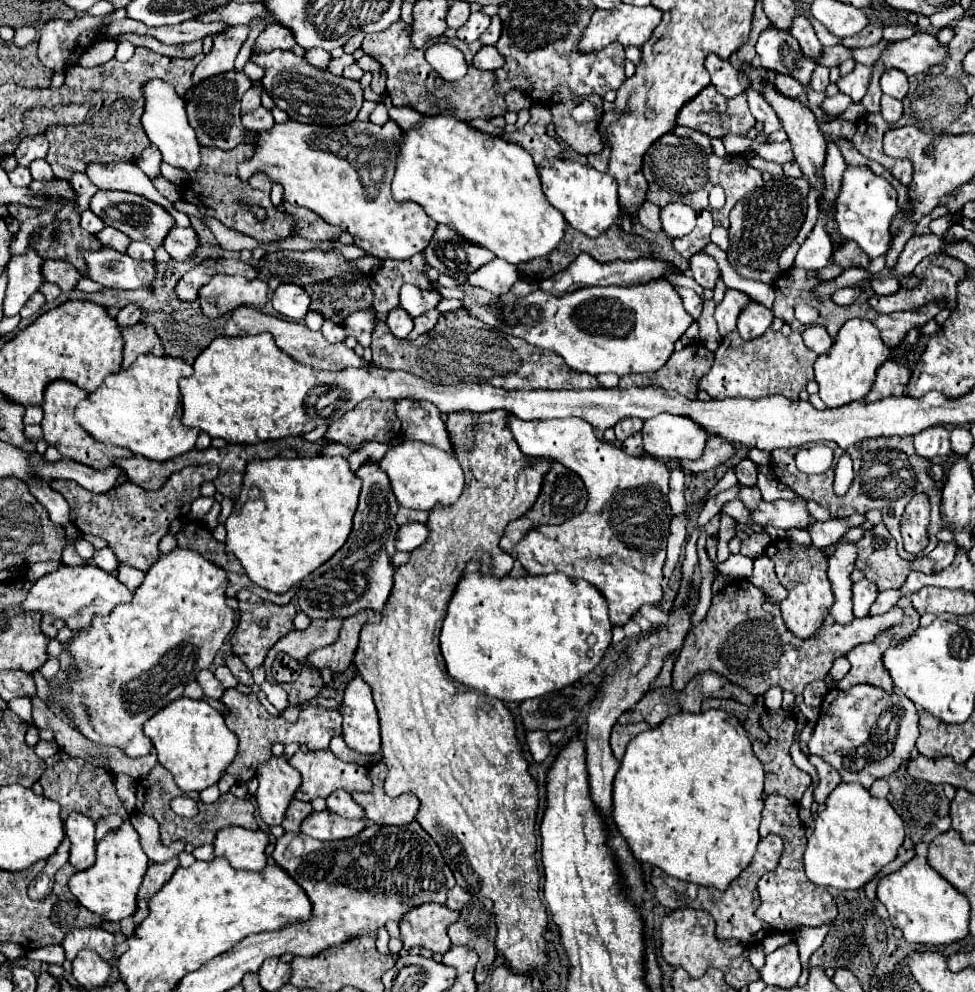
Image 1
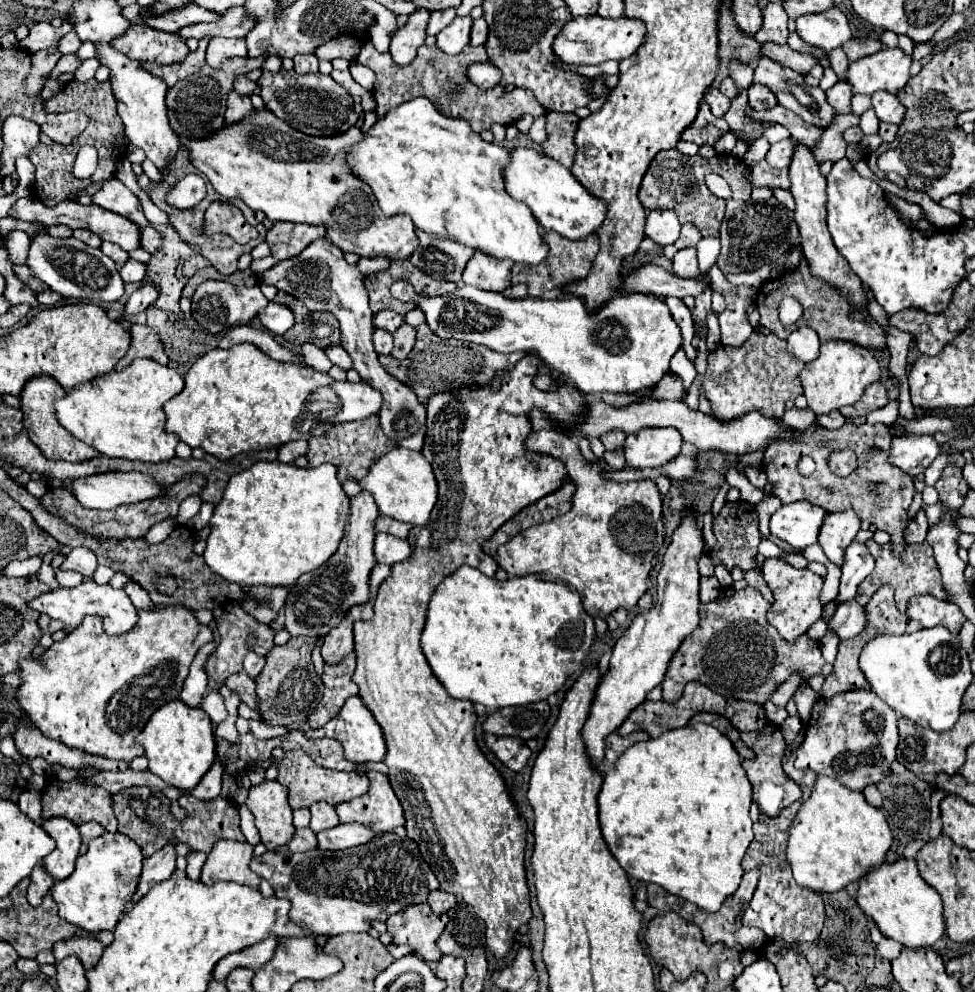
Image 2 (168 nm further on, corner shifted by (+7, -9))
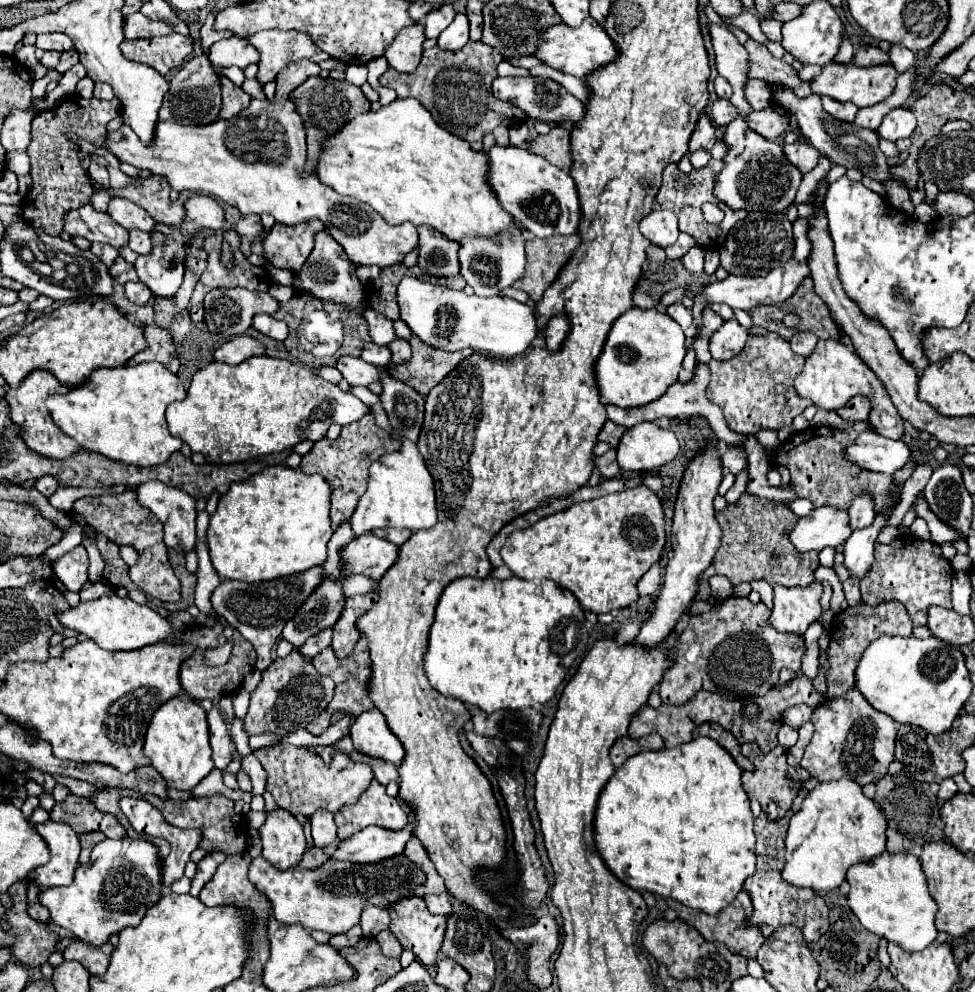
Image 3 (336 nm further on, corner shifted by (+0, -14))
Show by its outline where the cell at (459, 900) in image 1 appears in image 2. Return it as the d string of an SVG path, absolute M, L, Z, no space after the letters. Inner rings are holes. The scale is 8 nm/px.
M437 889L429 895L427 903L433 909L433 913L447 913L455 905L455 897L443 889Z

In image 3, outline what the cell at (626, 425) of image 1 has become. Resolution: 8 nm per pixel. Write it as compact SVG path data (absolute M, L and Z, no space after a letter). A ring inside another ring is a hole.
M606 420L606 424L602 426L598 438L600 438L602 442L608 442L612 448L618 448L622 434L624 434L624 428L620 428L618 424L612 424L612 420Z

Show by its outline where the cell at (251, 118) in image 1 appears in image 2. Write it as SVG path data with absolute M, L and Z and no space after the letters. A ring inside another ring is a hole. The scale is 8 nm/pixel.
M229 91L227 109L225 109L225 123L235 123L235 121L243 119L245 115L249 115L251 111L253 111L253 105L247 95L239 95L235 91Z

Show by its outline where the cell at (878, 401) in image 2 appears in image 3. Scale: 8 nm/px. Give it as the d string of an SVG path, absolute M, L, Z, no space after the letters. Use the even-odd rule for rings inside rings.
M854 396L844 408L838 410L838 414L844 420L868 420L870 410L872 410L872 404L866 396Z

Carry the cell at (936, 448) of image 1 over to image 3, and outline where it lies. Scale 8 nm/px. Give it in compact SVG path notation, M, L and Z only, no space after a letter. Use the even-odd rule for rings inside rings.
M876 432L860 434L846 454L858 466L882 474L894 474L914 460L912 448L904 440L890 440Z

